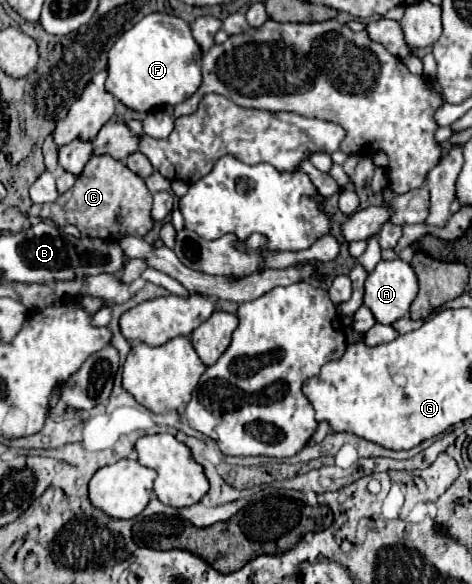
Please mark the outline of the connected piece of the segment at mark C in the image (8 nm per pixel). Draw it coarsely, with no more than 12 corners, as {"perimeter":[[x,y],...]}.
{"perimeter":[[94,155],[74,187],[28,215],[84,237],[144,237],[152,195],[122,161]]}

